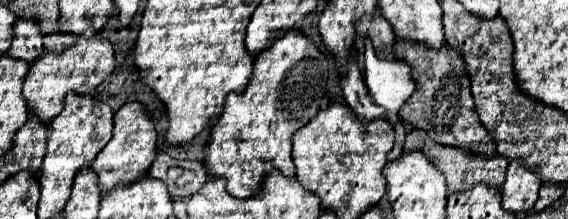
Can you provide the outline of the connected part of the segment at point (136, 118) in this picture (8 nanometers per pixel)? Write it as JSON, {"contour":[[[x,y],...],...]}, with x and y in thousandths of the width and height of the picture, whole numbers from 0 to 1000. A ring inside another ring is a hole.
{"contour":[[[245,461],[220,470],[202,516],[195,644],[185,662],[185,680],[178,680],[178,699],[167,717],[167,735],[160,753],[160,772],[174,799],[178,872],[185,881],[210,836],[231,836],[231,826],[241,826],[245,808],[252,808],[259,790],[262,753],[269,744],[273,680],[276,680],[276,598],[269,580],[269,553],[259,525],[255,479]]]}

